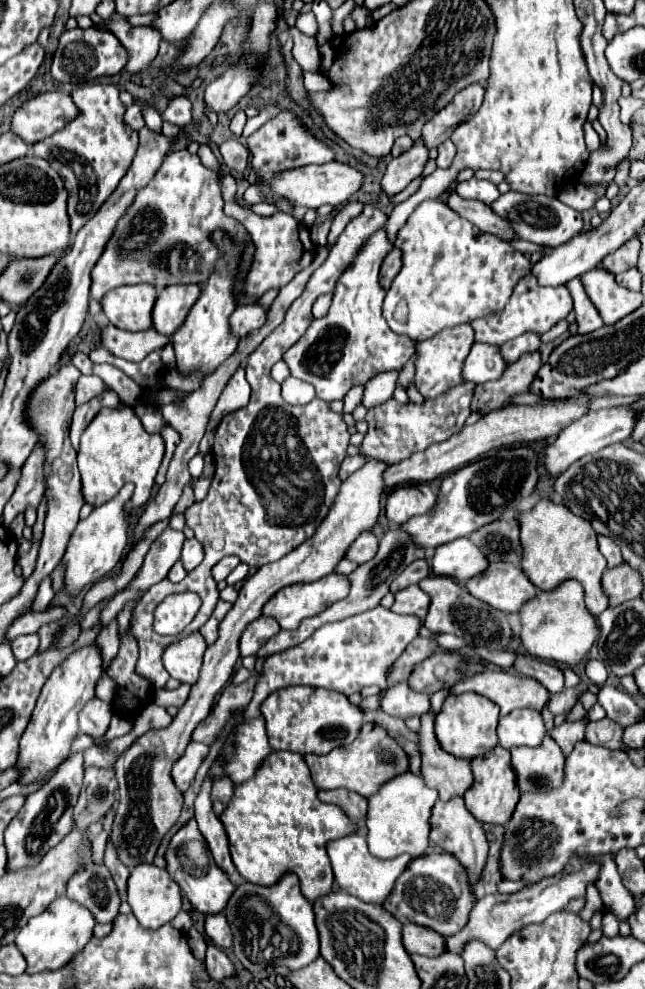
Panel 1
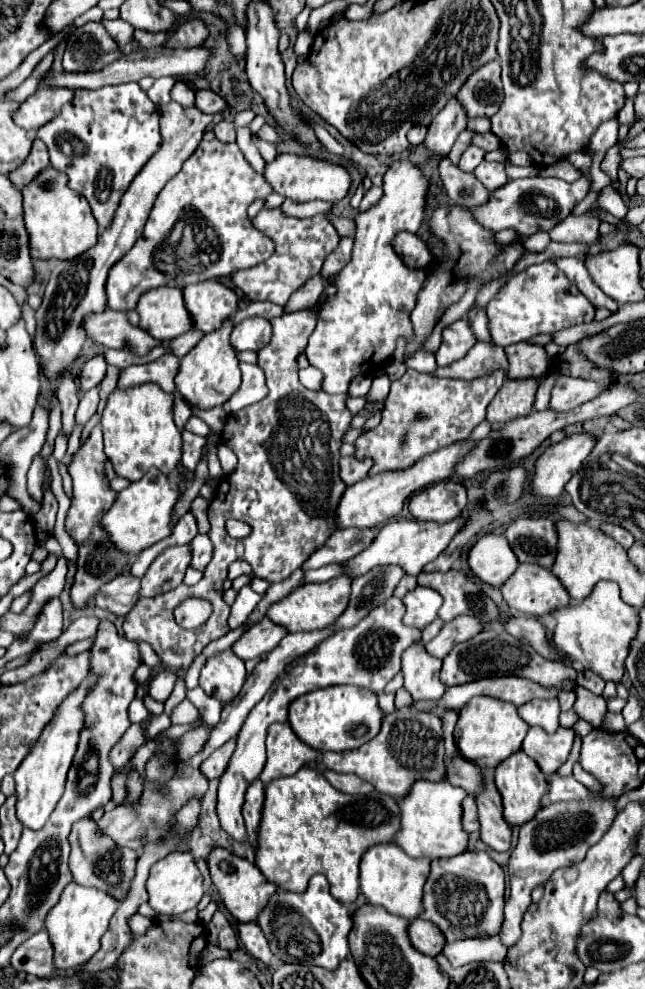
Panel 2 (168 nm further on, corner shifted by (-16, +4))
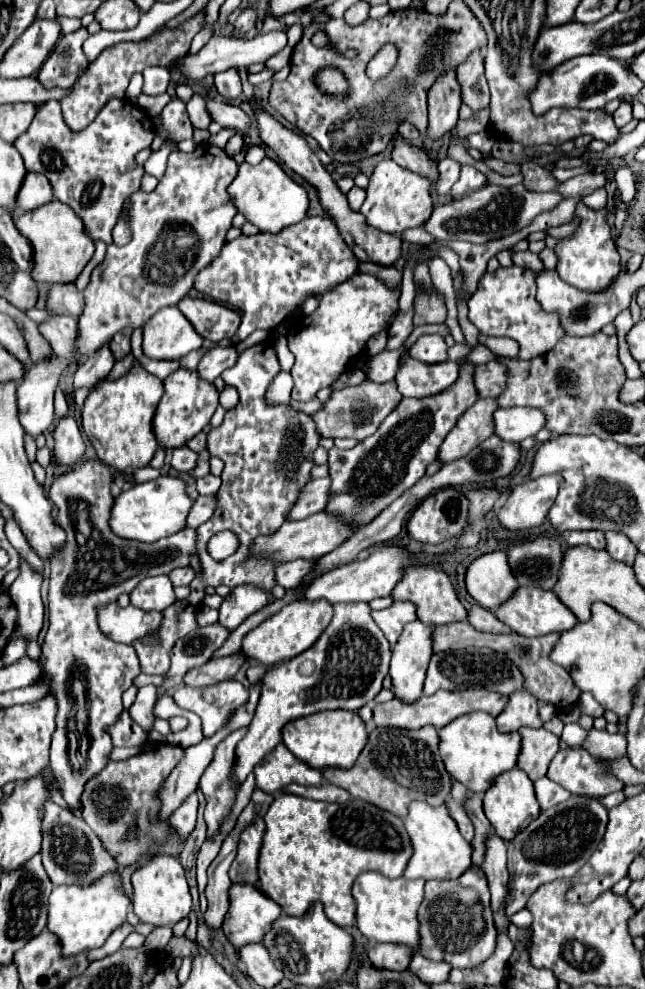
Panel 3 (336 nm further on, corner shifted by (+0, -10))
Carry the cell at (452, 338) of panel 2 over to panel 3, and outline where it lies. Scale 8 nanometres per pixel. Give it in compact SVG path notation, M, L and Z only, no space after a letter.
M422 335L412 347L410 347L410 357L422 363L442 363L448 359L446 355L448 345L440 335Z

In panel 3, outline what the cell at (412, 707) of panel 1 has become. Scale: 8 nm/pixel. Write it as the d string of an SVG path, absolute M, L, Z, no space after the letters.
M416 619L404 627L398 643L392 647L392 691L406 703L420 699L422 695L426 667L432 657L432 633L432 625Z

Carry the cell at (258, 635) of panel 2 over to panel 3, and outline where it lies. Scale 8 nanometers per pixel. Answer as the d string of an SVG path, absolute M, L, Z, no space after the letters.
M234 653L234 655L222 657L222 659L210 659L208 663L190 669L184 675L184 683L194 689L212 687L216 683L232 679L244 661L246 661L246 657L242 653Z

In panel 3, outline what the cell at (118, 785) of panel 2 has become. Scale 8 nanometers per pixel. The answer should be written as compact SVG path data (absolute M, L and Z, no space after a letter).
M148 743L138 755L128 757L126 761L108 763L84 785L84 793L80 795L82 819L92 827L116 863L136 865L142 857L180 855L184 841L176 831L172 831L170 821L160 821L158 817L158 791L180 759L180 747L168 743Z

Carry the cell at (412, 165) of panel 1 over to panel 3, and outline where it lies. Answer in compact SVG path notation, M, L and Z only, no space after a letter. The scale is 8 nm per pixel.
M448 67L436 83L428 91L428 137L442 137L450 133L458 123L458 109L462 105L460 99L460 83L456 77L456 67Z

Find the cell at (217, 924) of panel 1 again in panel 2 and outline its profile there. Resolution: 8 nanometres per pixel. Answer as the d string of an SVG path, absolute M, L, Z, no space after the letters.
M246 921L246 923L236 923L236 929L238 929L238 939L240 943L244 945L244 949L254 955L256 959L260 959L262 963L270 965L272 961L272 951L268 949L268 941L262 933L262 929L254 923L254 921Z

